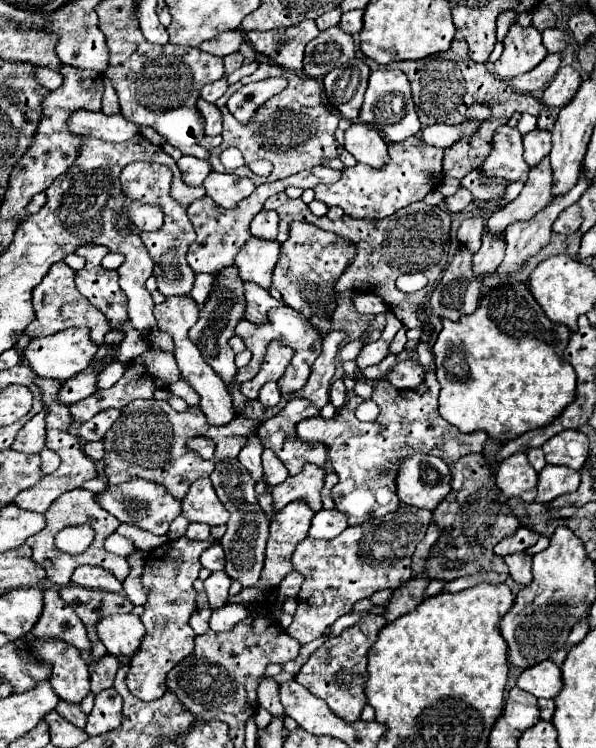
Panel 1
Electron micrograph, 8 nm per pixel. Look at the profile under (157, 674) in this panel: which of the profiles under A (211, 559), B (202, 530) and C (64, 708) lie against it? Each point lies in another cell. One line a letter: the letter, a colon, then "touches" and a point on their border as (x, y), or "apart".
A: touches (204, 551)
B: touches (196, 539)
C: apart

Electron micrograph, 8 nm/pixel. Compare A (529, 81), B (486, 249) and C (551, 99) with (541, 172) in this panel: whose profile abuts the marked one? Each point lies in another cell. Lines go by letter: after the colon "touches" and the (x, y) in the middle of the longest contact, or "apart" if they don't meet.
A: apart
B: touches (492, 235)
C: apart

